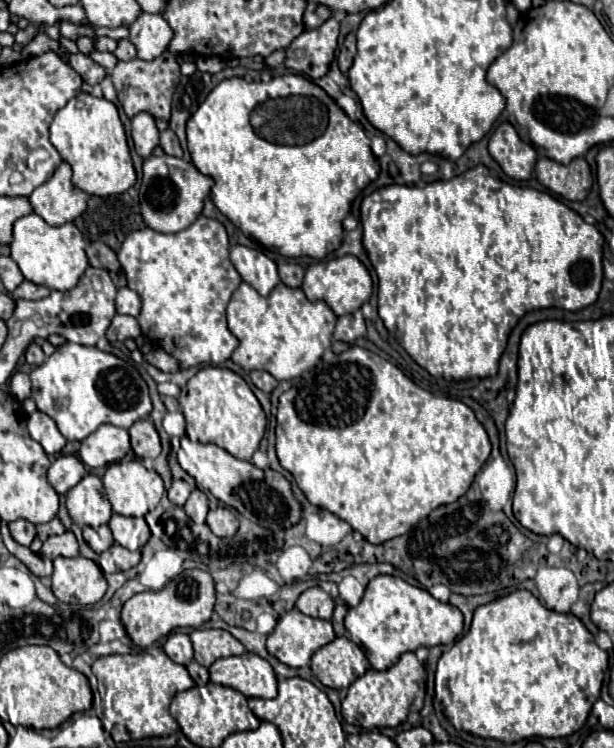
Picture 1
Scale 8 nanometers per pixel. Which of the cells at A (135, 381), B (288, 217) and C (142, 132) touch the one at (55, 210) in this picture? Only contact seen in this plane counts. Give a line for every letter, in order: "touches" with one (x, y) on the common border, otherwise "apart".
A: apart
B: apart
C: apart

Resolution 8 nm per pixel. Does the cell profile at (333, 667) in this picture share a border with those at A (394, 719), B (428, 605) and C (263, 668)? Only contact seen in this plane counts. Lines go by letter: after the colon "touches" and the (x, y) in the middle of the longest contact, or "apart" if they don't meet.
A: touches (357, 678)
B: touches (360, 649)
C: apart

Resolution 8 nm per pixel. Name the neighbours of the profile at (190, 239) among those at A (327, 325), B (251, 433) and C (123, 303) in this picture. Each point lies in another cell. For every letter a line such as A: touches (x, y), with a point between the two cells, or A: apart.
A: touches (227, 324)
B: touches (206, 364)
C: touches (139, 297)

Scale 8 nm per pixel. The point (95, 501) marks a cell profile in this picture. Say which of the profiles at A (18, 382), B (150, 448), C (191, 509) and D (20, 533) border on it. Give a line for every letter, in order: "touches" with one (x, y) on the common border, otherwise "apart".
A: apart
B: apart
C: apart
D: apart

